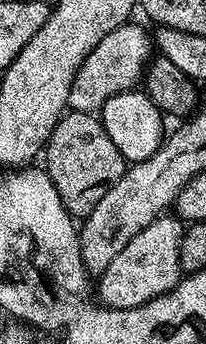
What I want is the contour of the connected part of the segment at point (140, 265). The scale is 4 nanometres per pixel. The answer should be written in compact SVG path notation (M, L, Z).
M164 213L145 225L145 229L141 229L141 233L137 233L137 237L133 237L133 241L129 241L129 245L125 245L125 249L121 249L97 276L98 302L113 309L133 309L173 290L181 278L179 246L184 230L184 220L171 213Z

